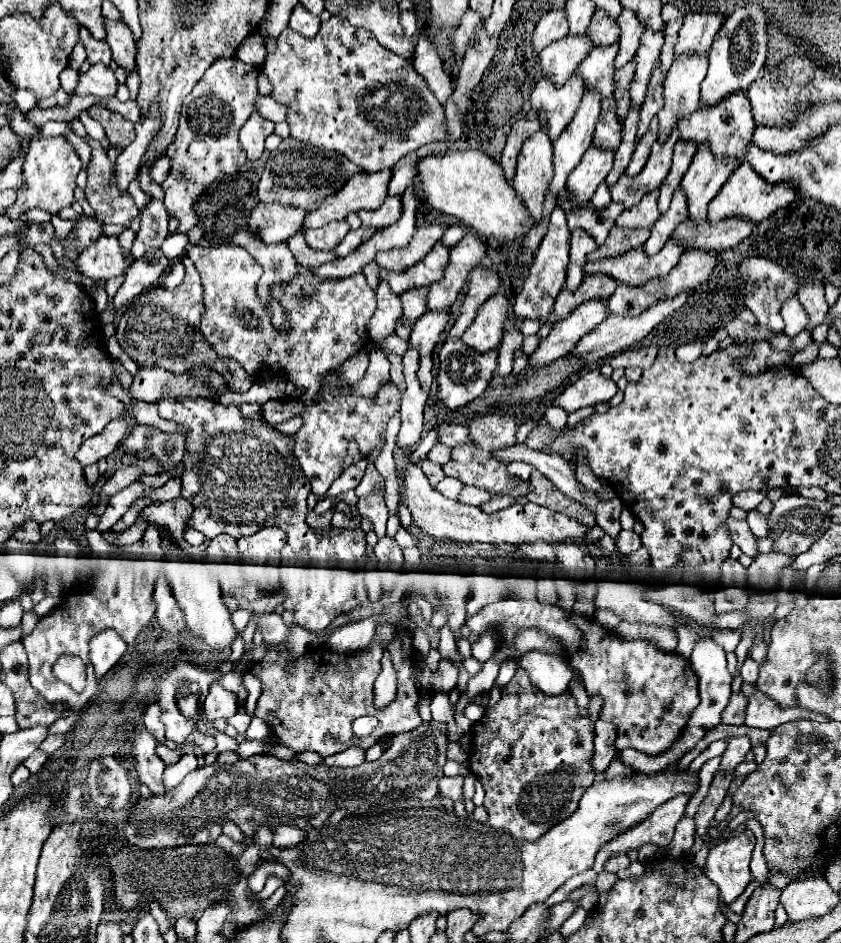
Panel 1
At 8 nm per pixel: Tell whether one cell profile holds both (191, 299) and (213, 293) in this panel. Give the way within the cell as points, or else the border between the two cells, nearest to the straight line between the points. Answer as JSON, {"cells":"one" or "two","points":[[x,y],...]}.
{"cells":"two","points":[[191,259],[194,261],[196,270],[200,273],[201,283],[203,284],[205,312],[201,317],[200,328],[204,337]]}

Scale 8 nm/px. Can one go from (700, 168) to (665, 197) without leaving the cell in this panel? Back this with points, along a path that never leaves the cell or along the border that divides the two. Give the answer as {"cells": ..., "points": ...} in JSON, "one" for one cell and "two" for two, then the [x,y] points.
{"cells":"two","points":[[679,189],[680,182],[682,181],[682,178],[684,177],[686,170],[690,167],[694,154],[697,152],[697,149],[699,147]]}

